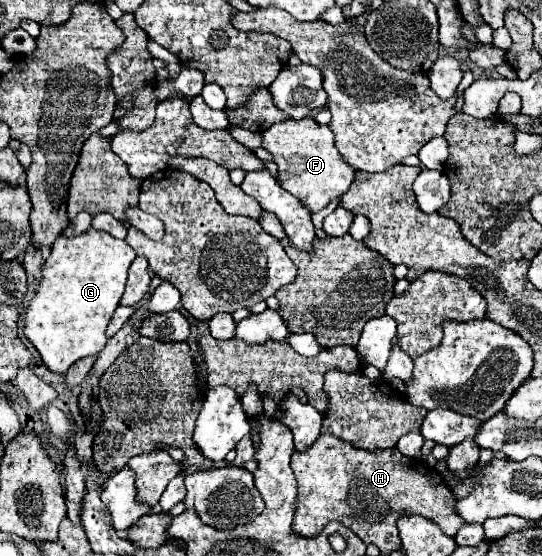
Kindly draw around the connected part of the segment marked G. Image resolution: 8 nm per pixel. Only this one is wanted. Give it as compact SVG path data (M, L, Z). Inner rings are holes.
M90 228L76 238L58 236L42 268L40 290L24 314L24 334L38 348L44 366L64 374L70 364L98 354L106 344L106 326L124 292L126 274L136 252L126 240Z

